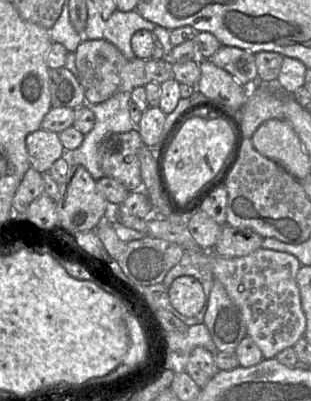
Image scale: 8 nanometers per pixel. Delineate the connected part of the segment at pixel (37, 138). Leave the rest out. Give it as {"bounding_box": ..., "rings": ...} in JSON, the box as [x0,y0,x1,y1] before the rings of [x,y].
{"bounding_box":[26,129,65,173],"rings":[[[38,129],[26,137],[26,148],[31,167],[39,173],[47,173],[51,166],[65,154],[59,134]]]}

